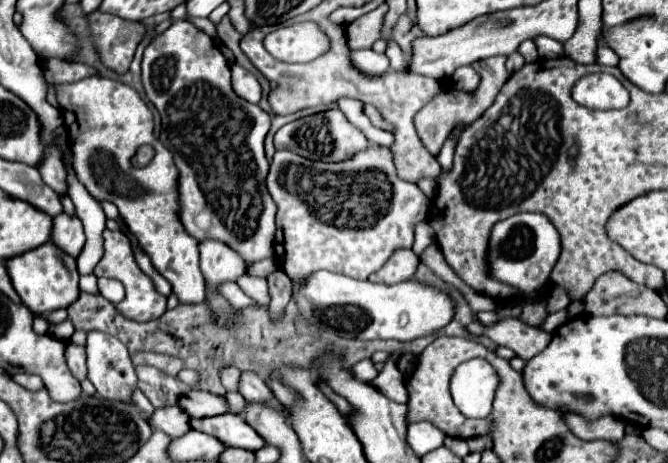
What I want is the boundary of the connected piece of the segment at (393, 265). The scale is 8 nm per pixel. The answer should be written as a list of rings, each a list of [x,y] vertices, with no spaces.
[[[400,249],[394,251],[394,255],[386,261],[384,269],[380,269],[380,275],[370,275],[372,283],[384,283],[384,285],[394,285],[394,283],[402,283],[408,281],[416,267],[418,267],[420,259],[412,253],[412,249]]]

